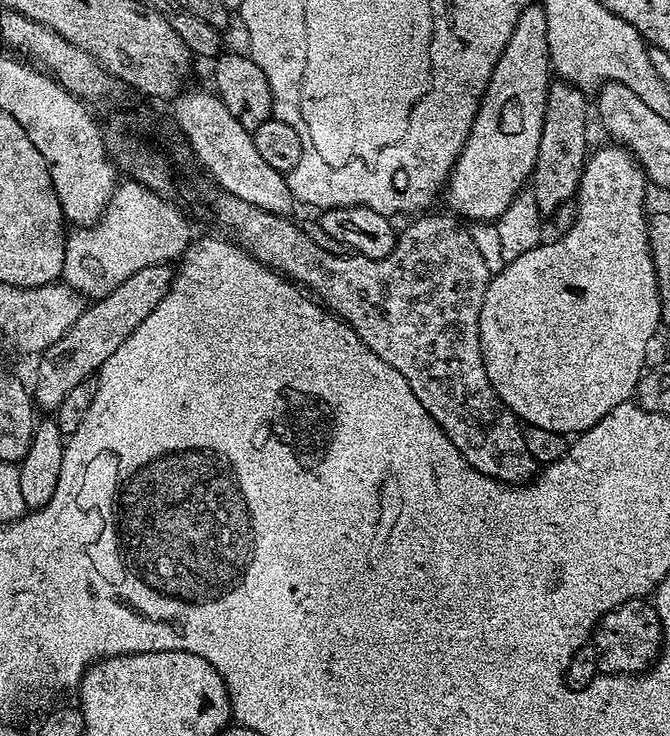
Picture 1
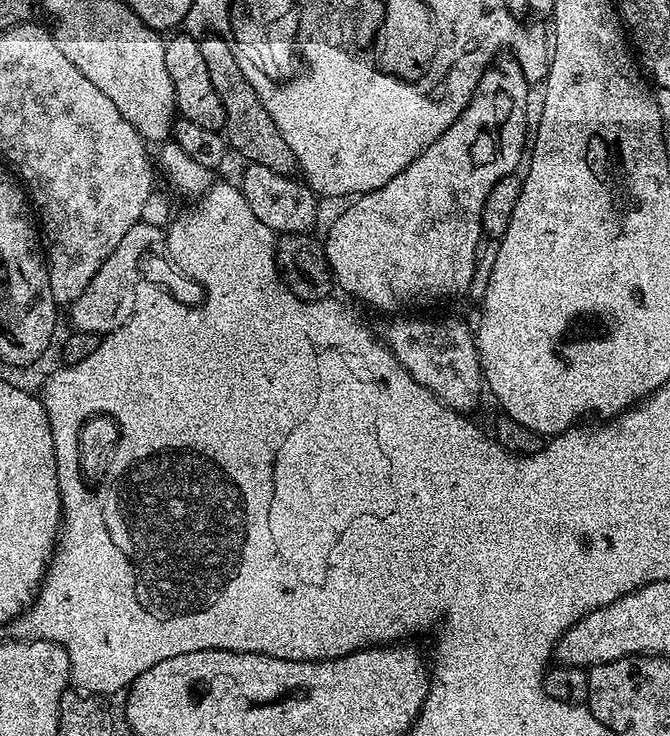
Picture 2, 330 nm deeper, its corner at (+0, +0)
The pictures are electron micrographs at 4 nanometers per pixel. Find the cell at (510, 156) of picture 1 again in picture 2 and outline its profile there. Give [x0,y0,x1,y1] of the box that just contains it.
[322,58,530,314]

